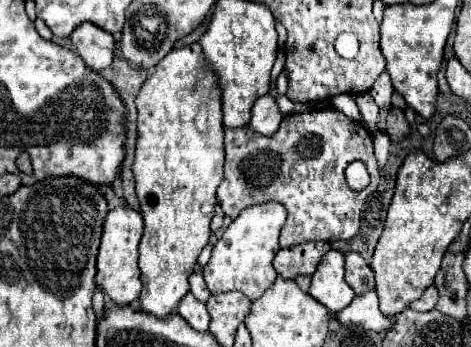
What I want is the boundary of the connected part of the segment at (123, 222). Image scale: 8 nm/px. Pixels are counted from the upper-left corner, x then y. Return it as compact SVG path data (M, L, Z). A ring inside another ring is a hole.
M130 206L116 208L106 214L104 228L102 228L102 242L98 248L98 274L96 284L100 290L104 290L114 304L126 306L134 300L138 300L142 282L140 282L140 268L138 268L138 242L142 238L142 216L132 210Z

